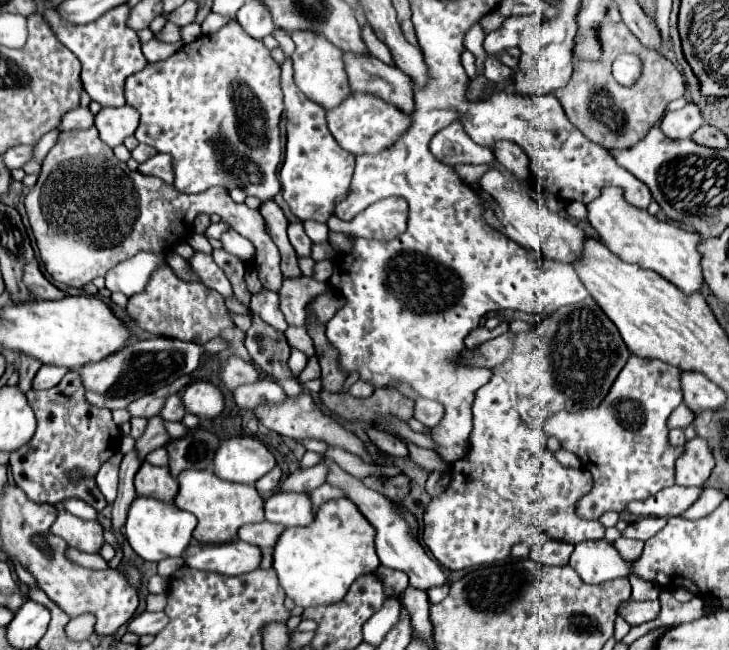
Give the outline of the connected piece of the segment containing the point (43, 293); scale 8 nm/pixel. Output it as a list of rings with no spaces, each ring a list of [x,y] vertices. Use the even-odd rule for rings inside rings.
[[[31,261],[25,267],[23,281],[25,281],[25,285],[29,287],[29,291],[37,299],[61,299],[61,297],[65,297],[65,293],[61,289],[57,289],[53,283],[49,283],[45,279],[45,275],[39,271],[39,263],[37,261]]]

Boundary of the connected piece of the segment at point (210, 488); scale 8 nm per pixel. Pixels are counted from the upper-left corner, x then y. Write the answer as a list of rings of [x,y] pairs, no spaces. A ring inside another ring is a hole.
[[[185,471],[179,473],[179,493],[175,497],[175,505],[183,511],[189,511],[197,517],[197,527],[193,531],[193,539],[205,545],[211,543],[229,543],[237,539],[239,527],[247,523],[263,521],[263,499],[253,485],[241,483],[225,483],[211,471]]]

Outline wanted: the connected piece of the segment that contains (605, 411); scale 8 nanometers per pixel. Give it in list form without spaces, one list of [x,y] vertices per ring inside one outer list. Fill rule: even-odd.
[[[631,355],[623,373],[613,383],[609,397],[597,409],[555,413],[545,421],[541,427],[545,435],[557,437],[561,447],[575,453],[583,467],[593,473],[595,485],[591,493],[581,497],[581,505],[577,505],[581,517],[599,519],[605,511],[621,513],[629,501],[647,499],[675,485],[675,461],[685,447],[673,447],[669,443],[667,419],[681,401],[681,369]]]

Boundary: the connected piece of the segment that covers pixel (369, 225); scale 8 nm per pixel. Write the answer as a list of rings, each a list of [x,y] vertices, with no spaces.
[[[389,197],[369,205],[353,221],[341,221],[339,217],[333,215],[327,221],[327,227],[331,231],[351,233],[355,237],[391,239],[405,231],[405,219],[407,219],[407,201],[403,197]]]

